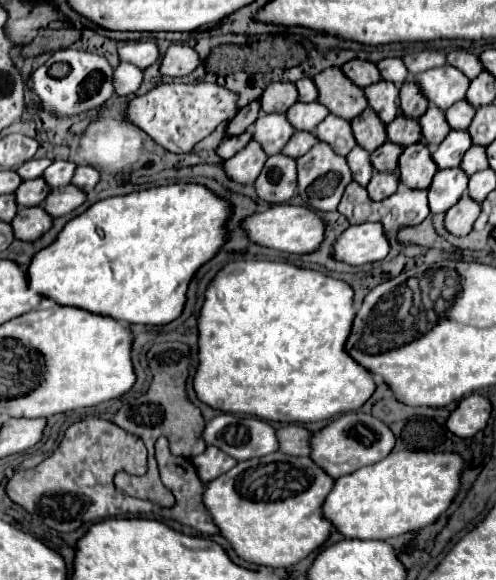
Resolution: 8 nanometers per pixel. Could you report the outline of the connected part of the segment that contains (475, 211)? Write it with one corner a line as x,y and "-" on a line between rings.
464,195
448,213
446,213
446,229
452,235
468,235
474,221
480,215
480,203
476,203
474,199
470,199
468,195

